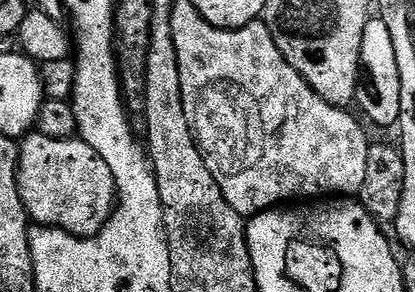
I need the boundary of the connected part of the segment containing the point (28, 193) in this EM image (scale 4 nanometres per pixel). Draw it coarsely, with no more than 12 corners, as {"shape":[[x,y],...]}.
{"shape":[[29,133],[16,180],[33,224],[89,239],[118,202],[83,139]]}

